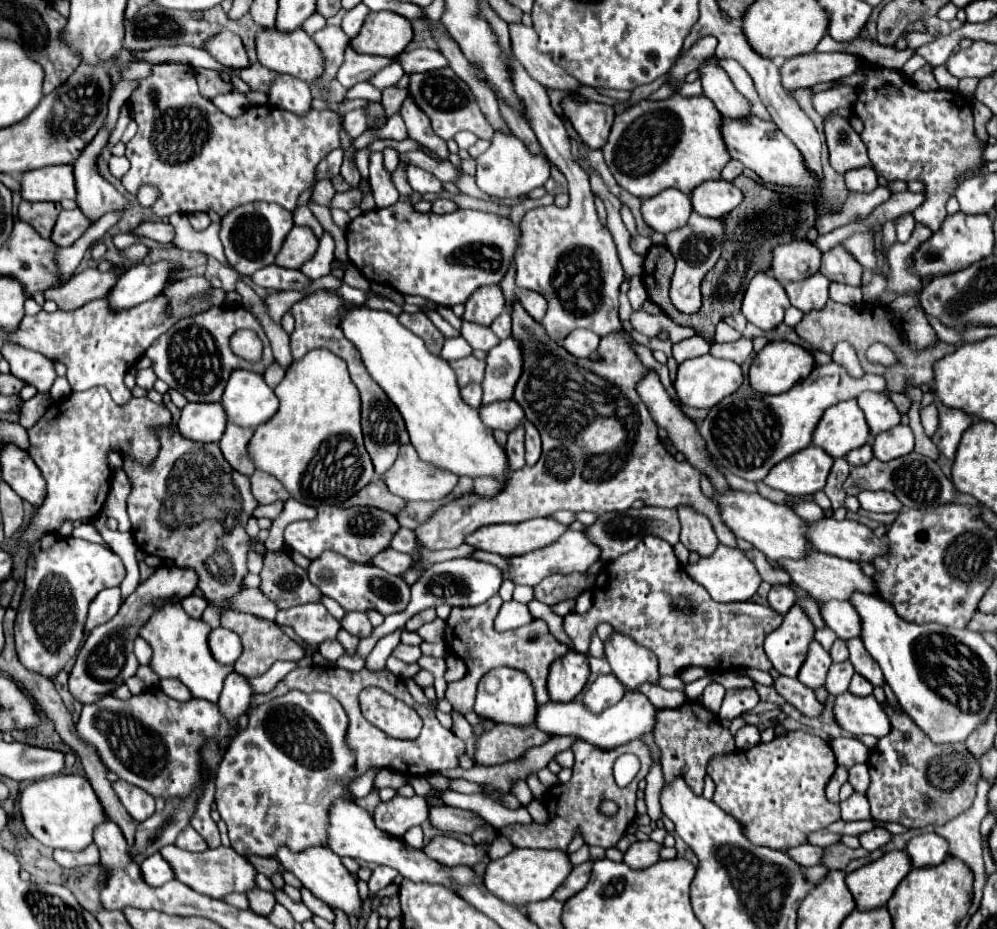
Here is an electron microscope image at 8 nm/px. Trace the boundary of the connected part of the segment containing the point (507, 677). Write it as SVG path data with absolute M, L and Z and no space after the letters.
M497 667L487 671L479 685L477 685L477 697L475 697L475 707L473 711L479 717L485 717L493 723L507 723L507 725L531 725L535 721L535 695L531 681L527 679L525 673L509 667Z

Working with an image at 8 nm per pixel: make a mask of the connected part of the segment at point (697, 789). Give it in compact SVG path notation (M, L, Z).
M687 701L677 709L659 709L655 727L655 745L661 751L661 769L667 783L683 777L695 795L703 793L703 777L713 757L735 751L735 741L715 713L705 709L699 701Z

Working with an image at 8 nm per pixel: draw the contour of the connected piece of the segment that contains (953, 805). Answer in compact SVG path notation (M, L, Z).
M887 707L887 715L891 719L891 733L879 739L877 747L871 749L871 755L867 759L867 767L871 773L867 799L871 803L873 819L893 821L913 829L913 827L927 827L927 825L937 827L957 817L959 813L963 813L973 803L975 785L977 785L977 779L981 777L979 763L965 749L965 743L937 745L905 713L899 713L893 707Z

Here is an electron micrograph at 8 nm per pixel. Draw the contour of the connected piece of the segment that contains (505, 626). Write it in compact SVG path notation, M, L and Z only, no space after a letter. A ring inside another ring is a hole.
M507 601L507 603L503 603L503 607L495 619L495 629L497 631L509 631L509 629L523 627L531 621L533 621L533 617L531 617L527 605L519 603L519 601Z

